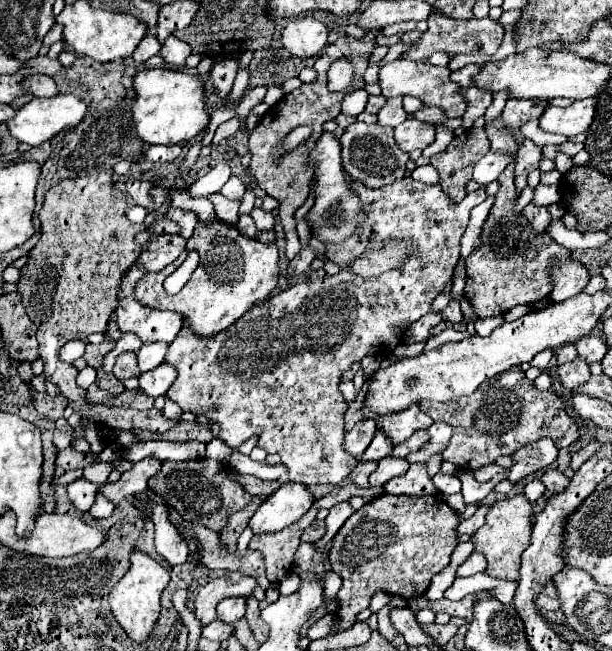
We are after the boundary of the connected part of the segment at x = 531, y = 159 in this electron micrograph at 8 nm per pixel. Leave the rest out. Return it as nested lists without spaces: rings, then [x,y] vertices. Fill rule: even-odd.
[[[525,139],[525,141],[519,145],[517,161],[515,161],[515,175],[517,175],[519,191],[523,191],[523,187],[527,185],[527,175],[539,167],[539,161],[541,161],[541,159],[543,159],[543,151],[541,151],[541,147],[535,145],[533,141]]]

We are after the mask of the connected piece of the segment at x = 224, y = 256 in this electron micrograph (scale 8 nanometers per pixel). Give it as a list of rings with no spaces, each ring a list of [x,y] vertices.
[[[197,219],[193,235],[187,239],[187,253],[189,249],[199,251],[199,265],[177,295],[165,293],[163,279],[173,273],[173,267],[179,261],[181,263],[185,261],[183,255],[179,255],[173,263],[169,263],[165,269],[157,273],[145,273],[135,285],[135,299],[141,305],[153,309],[181,313],[185,325],[199,337],[213,337],[219,331],[227,329],[255,303],[265,301],[277,285],[279,275],[277,245],[275,243],[265,245],[259,239],[251,239],[229,223],[217,219],[211,225],[207,225],[205,221]]]

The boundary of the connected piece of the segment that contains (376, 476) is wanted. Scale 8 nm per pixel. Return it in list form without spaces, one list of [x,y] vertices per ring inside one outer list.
[[[385,457],[377,463],[377,469],[369,475],[369,485],[385,485],[391,477],[395,475],[403,475],[409,469],[407,459],[393,459],[393,457]]]

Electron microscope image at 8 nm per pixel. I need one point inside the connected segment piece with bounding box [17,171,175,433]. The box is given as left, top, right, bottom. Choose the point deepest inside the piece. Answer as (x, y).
(70, 284)

